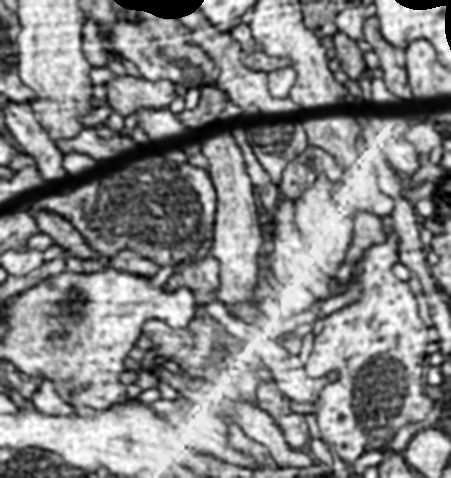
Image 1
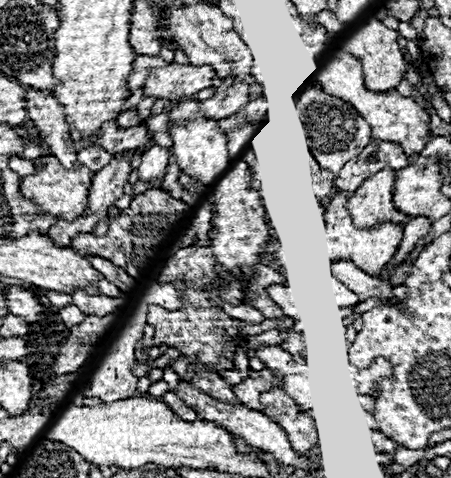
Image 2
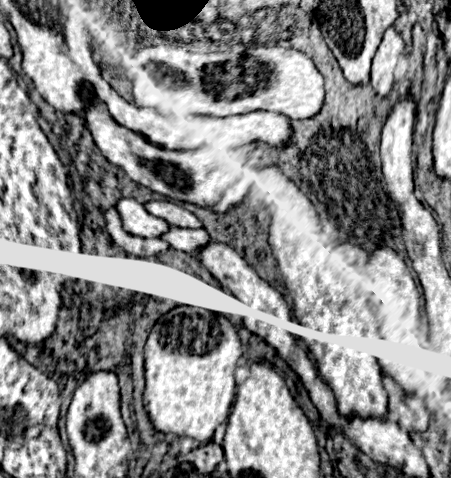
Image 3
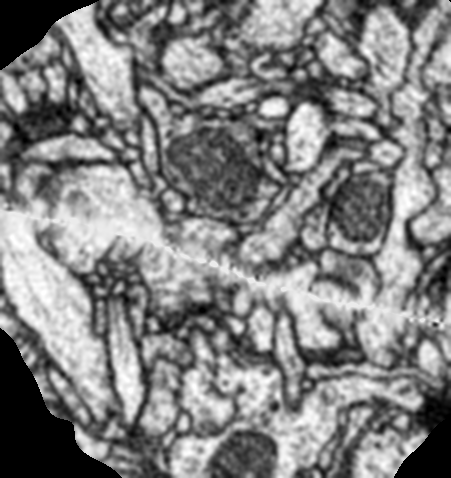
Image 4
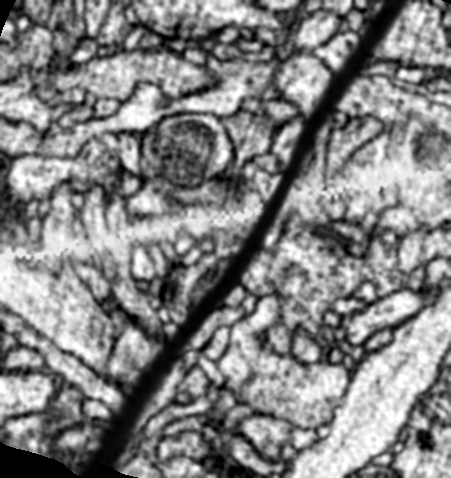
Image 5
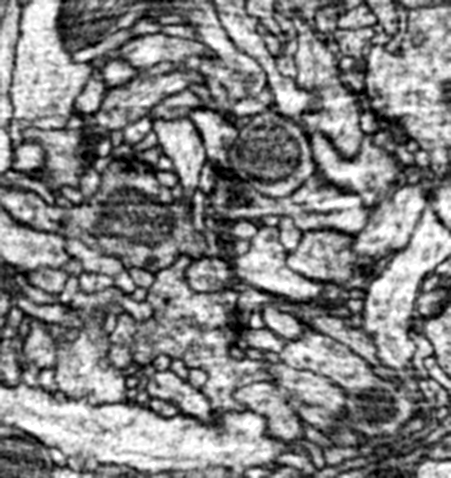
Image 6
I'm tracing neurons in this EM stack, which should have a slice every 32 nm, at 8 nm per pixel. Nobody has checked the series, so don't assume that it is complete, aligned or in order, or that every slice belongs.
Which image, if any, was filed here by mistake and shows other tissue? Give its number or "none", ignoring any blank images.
3

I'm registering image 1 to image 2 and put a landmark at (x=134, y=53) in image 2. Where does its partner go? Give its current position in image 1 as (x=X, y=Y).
(x=88, y=66)

